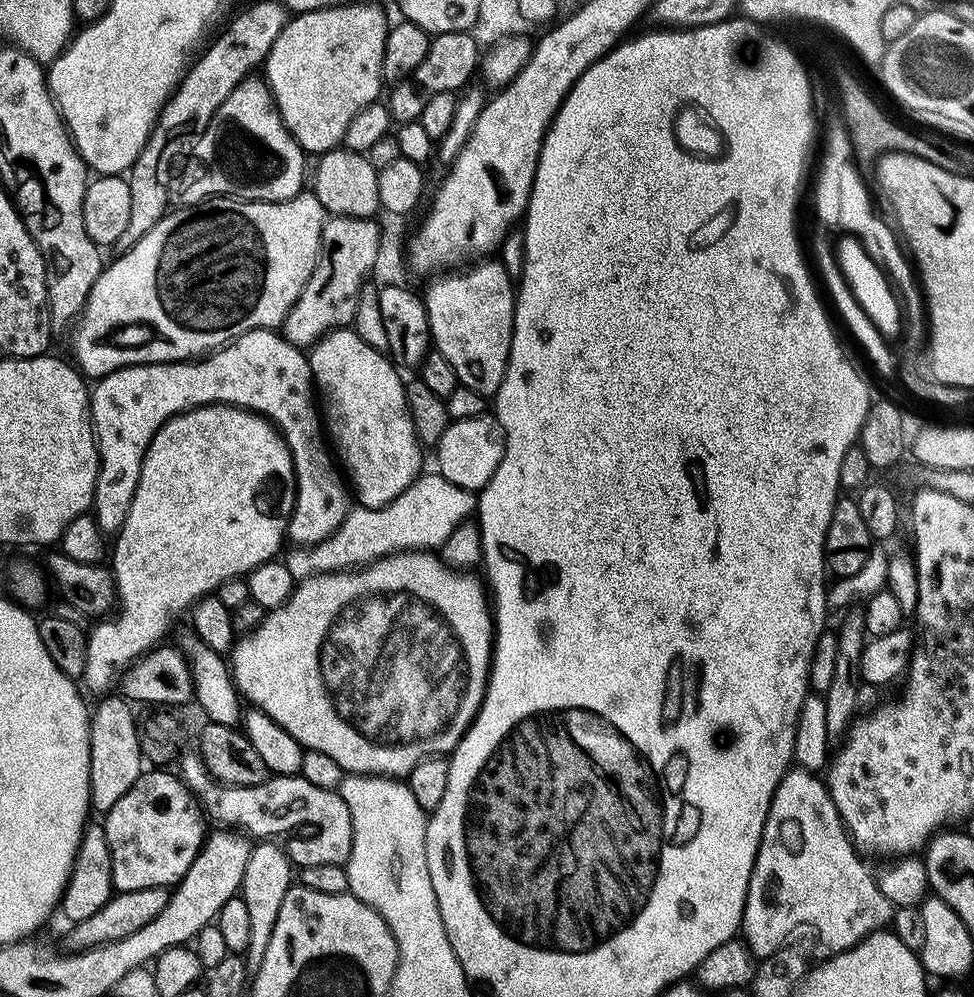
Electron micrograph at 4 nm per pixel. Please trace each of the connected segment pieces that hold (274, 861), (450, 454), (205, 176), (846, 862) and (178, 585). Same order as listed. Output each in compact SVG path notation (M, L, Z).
M262 840L253 845L248 853L246 871L241 884L240 895L246 902L246 910L249 911L250 917L250 942L247 943L247 950L244 953L244 965L249 977L252 978L255 978L258 970L262 970L262 961L266 956L266 948L269 946L270 934L273 933L282 900L292 886L290 881L292 865L285 851L275 844L276 842L272 840Z
M485 414L474 418L462 418L449 423L440 441L434 445L436 464L440 475L454 486L462 486L467 492L479 493L494 478L494 470L504 457L504 429L495 415Z
M245 78L240 84L234 87L234 90L230 91L230 96L217 107L217 112L210 120L205 133L198 139L197 144L193 146L193 150L190 155L191 158L183 161L182 166L184 166L184 169L179 169L178 179L171 185L170 188L171 199L175 201L177 205L191 206L194 204L202 204L209 198L239 198L243 201L270 200L275 202L277 200L289 200L290 198L294 198L295 196L300 195L302 189L305 187L304 159L306 159L306 153L304 149L298 146L298 142L294 139L294 137L292 137L290 130L286 130L286 126L280 117L280 111L276 109L276 100L273 98L272 92L269 90L267 83L260 78L257 78L257 80L254 79L255 78Z
M792 768L784 773L784 777L778 782L778 786L774 790L774 798L770 802L770 810L766 814L766 822L762 826L762 838L758 846L758 854L754 862L754 870L750 874L750 886L746 890L746 906L742 914L742 922L740 923L740 932L745 944L748 945L753 957L763 958L772 956L780 948L785 947L789 943L788 940L795 934L799 928L813 928L820 935L820 940L824 943L825 953L835 954L845 952L853 948L858 942L862 942L872 932L878 932L887 929L893 923L894 909L892 903L886 898L886 894L882 894L880 885L874 872L871 872L862 859L861 853L856 851L855 844L852 843L852 837L848 835L844 824L840 821L838 810L834 806L834 802L830 798L825 781L813 772L808 772L801 768Z
M204 404L200 408L192 408L188 412L180 412L169 418L158 430L158 434L154 434L154 438L142 458L138 486L134 490L130 510L126 514L124 525L119 532L115 533L116 545L113 548L111 545L110 548L110 560L112 556L110 571L115 580L118 607L114 612L116 617L112 621L104 618L91 625L86 646L86 670L82 677L82 684L85 684L83 687L85 689L88 687L92 692L100 692L99 694L111 693L118 680L118 670L131 666L139 656L153 651L163 641L160 639L171 630L172 623L176 620L176 612L187 613L197 600L213 595L223 583L236 577L247 577L248 573L258 566L262 566L267 560L277 559L281 555L280 547L286 544L288 517L292 514L295 501L296 475L292 465L292 455L286 446L284 437L280 435L280 431L265 416L260 416L256 412L248 412L245 408L236 408L233 404Z

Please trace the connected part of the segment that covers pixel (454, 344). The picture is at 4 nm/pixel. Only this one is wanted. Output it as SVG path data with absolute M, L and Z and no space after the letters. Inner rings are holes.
M488 258L459 270L445 271L433 280L436 281L422 292L422 299L428 315L430 340L435 351L441 352L446 362L454 366L456 379L463 387L480 392L486 398L495 397L503 385L504 375L508 369L508 356L512 352L512 331L516 313L513 278L508 276L499 259Z

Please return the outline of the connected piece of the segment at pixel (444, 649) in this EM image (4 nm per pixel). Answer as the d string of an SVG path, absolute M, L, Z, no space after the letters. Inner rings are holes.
M413 550L394 552L355 570L317 572L310 575L293 587L283 604L271 609L251 632L241 635L232 645L230 667L232 678L236 682L236 691L251 707L259 708L261 712L274 718L274 722L278 722L282 730L294 734L294 738L307 751L330 754L330 758L334 758L334 762L338 762L338 766L342 766L345 773L358 776L407 777L408 771L425 756L451 754L466 734L472 719L478 714L480 703L484 701L488 669L492 666L494 621L485 581L479 575L476 577L471 576L472 574L471 571L445 564L435 551Z

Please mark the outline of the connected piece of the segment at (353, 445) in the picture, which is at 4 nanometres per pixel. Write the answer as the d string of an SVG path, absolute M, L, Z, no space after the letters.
M345 326L337 328L333 331L326 333L325 336L321 336L315 344L311 345L310 355L308 356L308 364L312 368L312 383L315 391L318 393L318 404L322 409L322 424L326 429L327 435L332 435L331 443L336 443L335 451L338 453L339 463L342 465L343 471L346 473L347 479L350 481L351 491L358 499L359 507L361 508L381 508L386 506L394 498L398 498L398 494L402 494L402 490L406 490L416 481L417 476L421 475L422 467L420 463L423 462L424 456L422 451L422 445L418 437L416 437L416 431L414 430L414 422L410 418L410 410L408 409L408 403L406 402L406 394L404 393L405 381L400 380L401 373L398 371L397 365L393 364L391 359L381 349L372 348L366 342L362 342L362 338L351 327Z

